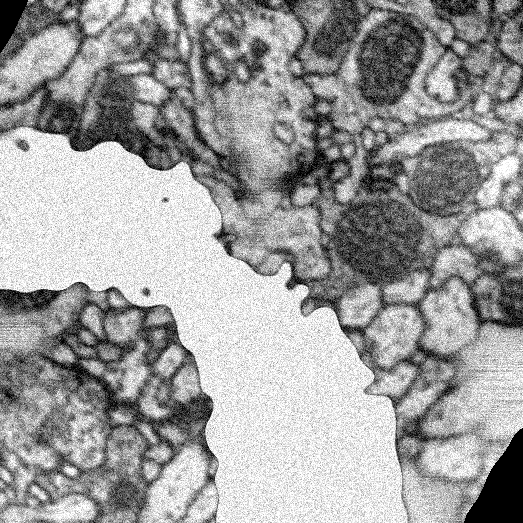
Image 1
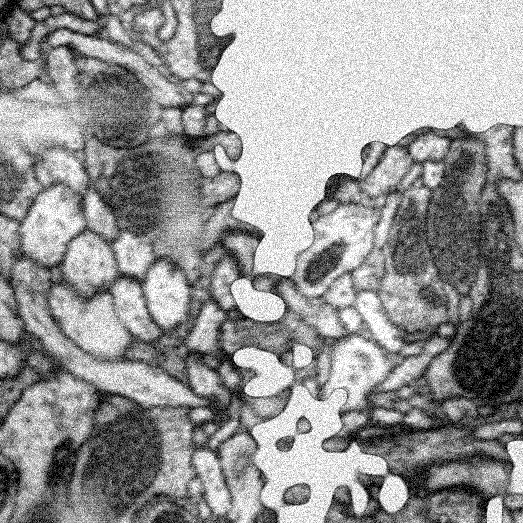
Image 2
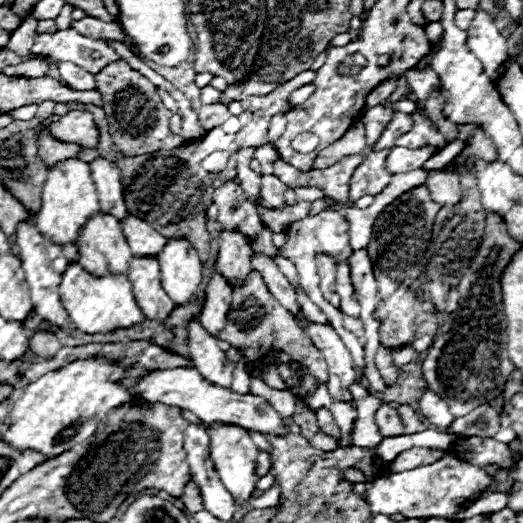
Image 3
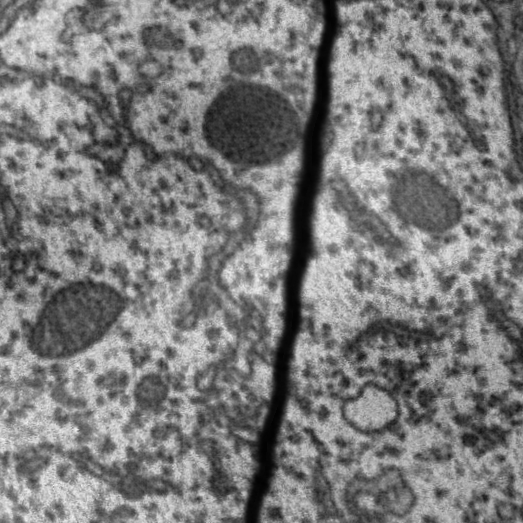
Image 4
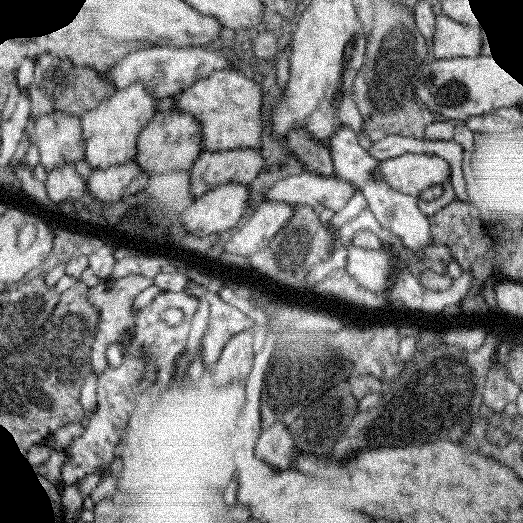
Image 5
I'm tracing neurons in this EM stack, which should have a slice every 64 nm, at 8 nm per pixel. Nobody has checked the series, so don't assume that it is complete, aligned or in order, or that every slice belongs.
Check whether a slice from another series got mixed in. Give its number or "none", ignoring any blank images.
4

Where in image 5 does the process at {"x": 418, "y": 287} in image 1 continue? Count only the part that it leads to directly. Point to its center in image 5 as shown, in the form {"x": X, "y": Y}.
{"x": 119, "y": 182}

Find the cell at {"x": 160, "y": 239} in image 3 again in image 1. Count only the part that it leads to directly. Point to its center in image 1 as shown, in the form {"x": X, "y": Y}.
{"x": 358, "y": 306}

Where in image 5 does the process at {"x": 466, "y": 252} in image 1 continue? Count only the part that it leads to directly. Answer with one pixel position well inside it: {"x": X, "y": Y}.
{"x": 57, "y": 141}

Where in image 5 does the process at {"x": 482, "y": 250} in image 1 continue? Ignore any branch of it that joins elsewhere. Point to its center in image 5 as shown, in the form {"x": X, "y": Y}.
{"x": 63, "y": 184}

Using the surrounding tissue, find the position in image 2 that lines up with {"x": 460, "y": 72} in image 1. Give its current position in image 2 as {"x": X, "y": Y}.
{"x": 148, "y": 8}

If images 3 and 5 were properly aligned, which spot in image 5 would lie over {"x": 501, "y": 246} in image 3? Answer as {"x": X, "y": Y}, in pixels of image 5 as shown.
{"x": 341, "y": 467}

